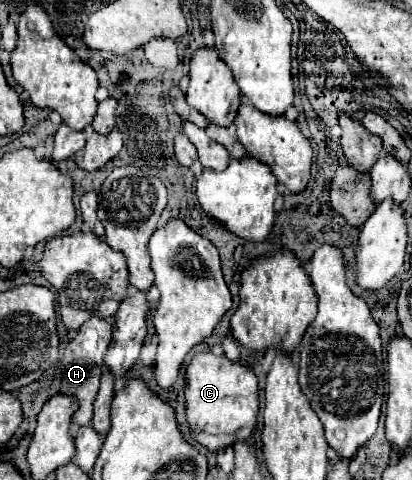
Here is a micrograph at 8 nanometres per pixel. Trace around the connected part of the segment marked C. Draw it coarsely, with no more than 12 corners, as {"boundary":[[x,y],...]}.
{"boundary":[[225,355],[187,367],[187,427],[211,453],[257,425],[257,377]]}

